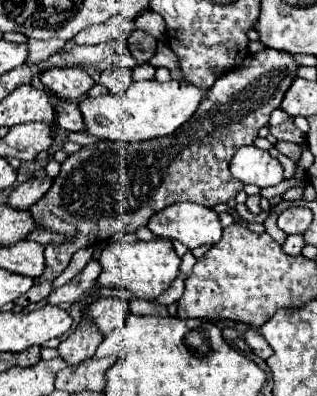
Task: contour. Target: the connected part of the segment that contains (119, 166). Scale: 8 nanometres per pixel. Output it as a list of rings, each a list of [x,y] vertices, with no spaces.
[[[266,49],[246,59],[246,65],[238,69],[238,73],[226,73],[226,77],[220,77],[212,89],[208,91],[206,99],[200,103],[198,111],[190,121],[186,121],[176,133],[170,137],[154,139],[154,141],[142,141],[142,143],[124,143],[124,141],[98,141],[94,147],[82,147],[78,153],[70,155],[62,163],[60,175],[54,179],[50,191],[46,197],[36,205],[36,213],[32,211],[32,219],[40,231],[52,231],[60,235],[72,237],[72,241],[60,243],[60,245],[46,245],[46,269],[40,275],[40,283],[34,285],[26,295],[22,295],[16,305],[28,305],[42,301],[50,295],[50,283],[54,277],[58,277],[72,255],[82,249],[96,243],[106,241],[108,237],[128,231],[134,233],[138,227],[146,227],[152,213],[162,211],[168,205],[180,203],[180,201],[192,201],[204,207],[214,207],[218,203],[228,203],[236,197],[236,193],[244,187],[242,181],[234,179],[228,171],[228,163],[236,149],[242,145],[250,145],[256,137],[260,127],[264,127],[270,119],[270,113],[280,107],[284,93],[296,79],[296,67],[298,63],[290,57],[286,51]]]

